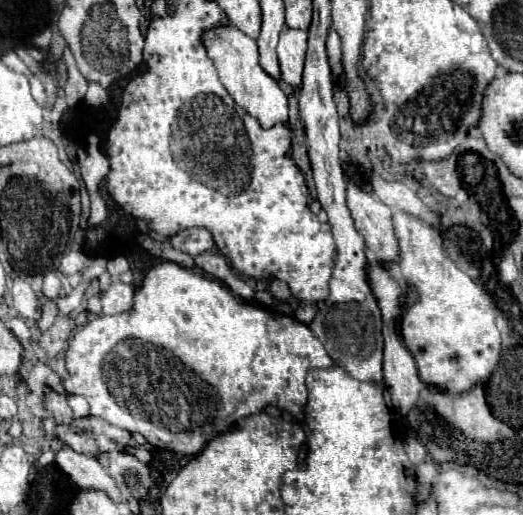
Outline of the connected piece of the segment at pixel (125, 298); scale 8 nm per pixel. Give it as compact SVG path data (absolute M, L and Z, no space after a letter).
M113 282L101 296L101 306L103 306L103 314L119 314L129 310L131 302L133 302L133 286L125 284L125 282Z

